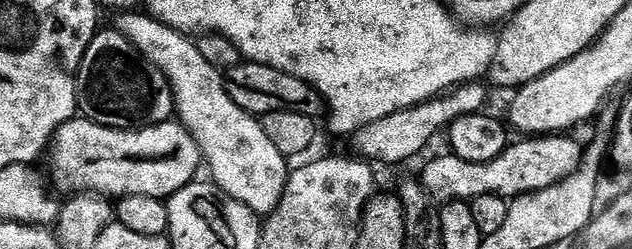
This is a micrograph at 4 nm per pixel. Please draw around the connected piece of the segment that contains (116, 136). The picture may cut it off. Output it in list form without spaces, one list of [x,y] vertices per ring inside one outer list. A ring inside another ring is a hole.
[[[74,117],[68,123],[63,123],[56,130],[56,137],[50,147],[50,156],[56,162],[56,175],[68,187],[73,187],[73,192],[99,193],[104,197],[123,197],[125,195],[145,195],[155,199],[167,200],[174,193],[178,193],[186,186],[184,179],[156,179],[158,175],[146,175],[146,167],[136,167],[136,159],[132,161],[130,157],[140,155],[140,157],[156,157],[166,145],[170,143],[170,131],[176,131],[176,121],[167,121],[164,123],[154,123],[137,127],[135,129],[125,129],[123,127],[107,127],[101,123],[95,123],[83,117]]]

